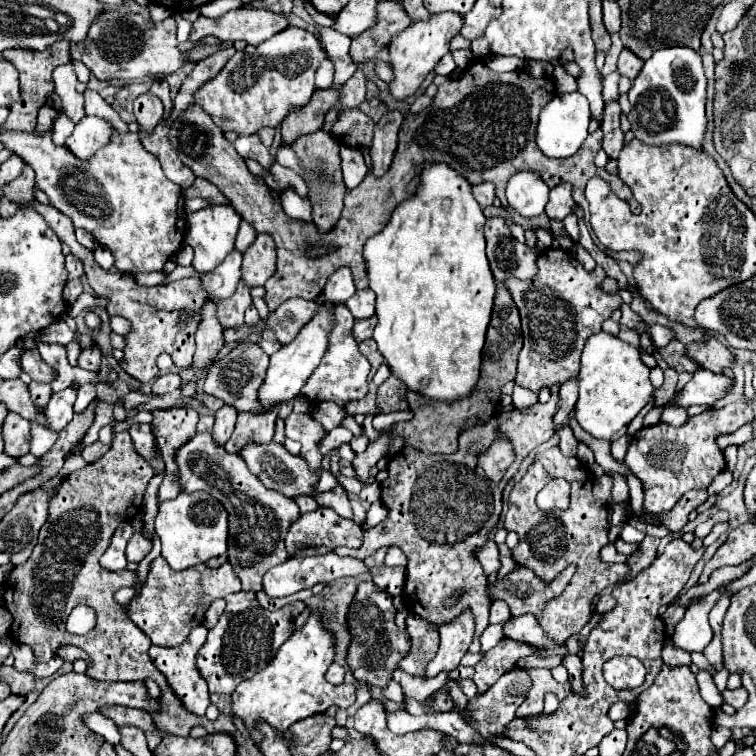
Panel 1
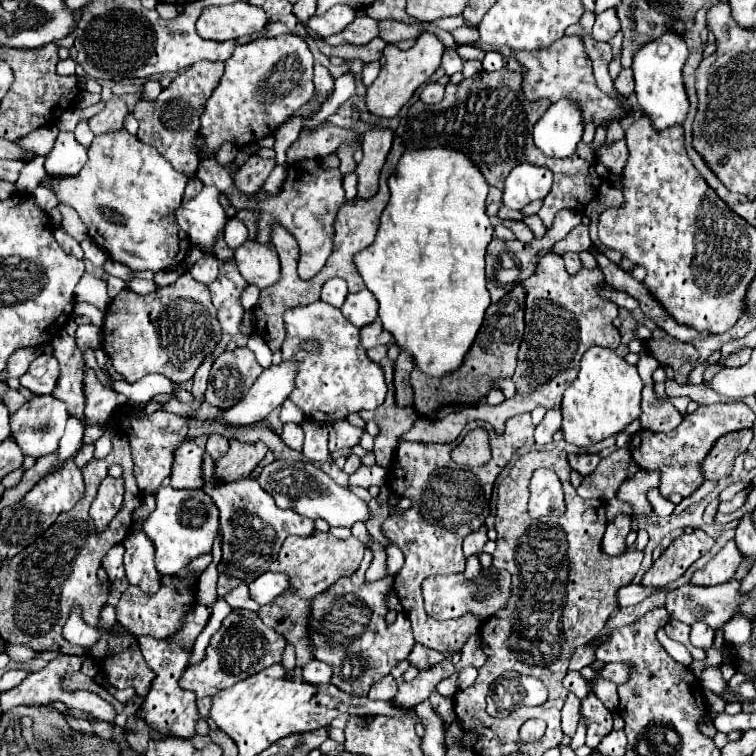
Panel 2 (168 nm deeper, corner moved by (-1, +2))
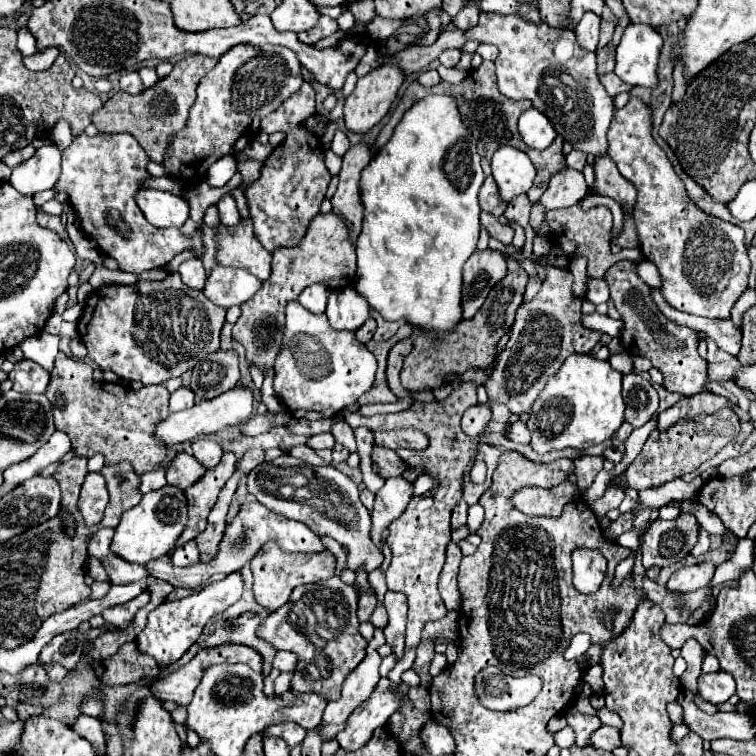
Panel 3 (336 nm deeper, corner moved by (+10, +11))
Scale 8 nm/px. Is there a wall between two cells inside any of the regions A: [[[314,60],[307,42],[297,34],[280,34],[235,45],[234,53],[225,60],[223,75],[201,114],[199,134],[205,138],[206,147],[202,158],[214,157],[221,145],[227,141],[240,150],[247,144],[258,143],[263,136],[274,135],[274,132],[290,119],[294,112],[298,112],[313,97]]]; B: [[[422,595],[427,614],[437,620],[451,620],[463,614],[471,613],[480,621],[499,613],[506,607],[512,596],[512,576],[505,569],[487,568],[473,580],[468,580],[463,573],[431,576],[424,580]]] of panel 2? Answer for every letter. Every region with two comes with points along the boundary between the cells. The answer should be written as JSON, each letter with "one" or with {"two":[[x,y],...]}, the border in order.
{"A":"one","B":"one"}

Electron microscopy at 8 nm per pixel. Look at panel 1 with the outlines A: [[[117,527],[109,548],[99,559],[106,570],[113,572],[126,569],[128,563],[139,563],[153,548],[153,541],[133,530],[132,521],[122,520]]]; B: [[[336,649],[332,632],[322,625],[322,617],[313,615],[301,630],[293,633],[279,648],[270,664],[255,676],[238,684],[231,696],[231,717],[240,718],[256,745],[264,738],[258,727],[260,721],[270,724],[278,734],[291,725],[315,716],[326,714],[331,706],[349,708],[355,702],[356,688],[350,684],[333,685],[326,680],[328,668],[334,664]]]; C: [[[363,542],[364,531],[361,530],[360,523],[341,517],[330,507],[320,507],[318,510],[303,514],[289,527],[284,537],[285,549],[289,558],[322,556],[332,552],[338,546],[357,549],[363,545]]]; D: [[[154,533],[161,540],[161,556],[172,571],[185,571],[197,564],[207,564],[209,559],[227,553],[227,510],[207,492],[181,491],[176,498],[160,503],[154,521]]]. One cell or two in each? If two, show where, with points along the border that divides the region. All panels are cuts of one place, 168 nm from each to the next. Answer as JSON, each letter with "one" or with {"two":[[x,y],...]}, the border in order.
{"A":{"two":[[135,532],[127,540],[124,549],[128,562]]},"B":"one","C":"one","D":"one"}

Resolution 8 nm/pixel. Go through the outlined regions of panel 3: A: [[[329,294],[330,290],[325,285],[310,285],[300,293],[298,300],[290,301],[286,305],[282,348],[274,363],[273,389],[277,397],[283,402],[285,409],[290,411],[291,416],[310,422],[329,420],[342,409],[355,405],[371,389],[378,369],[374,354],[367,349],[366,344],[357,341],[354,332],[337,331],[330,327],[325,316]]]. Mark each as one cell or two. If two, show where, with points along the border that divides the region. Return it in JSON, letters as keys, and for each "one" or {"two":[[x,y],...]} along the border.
{"A":{"two":[[298,300],[306,310],[314,313],[324,313]]}}

